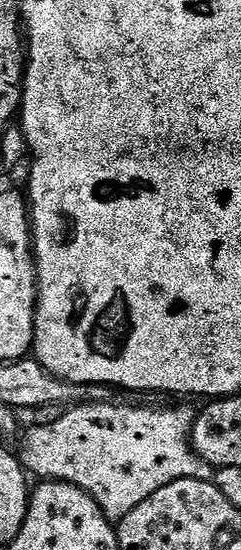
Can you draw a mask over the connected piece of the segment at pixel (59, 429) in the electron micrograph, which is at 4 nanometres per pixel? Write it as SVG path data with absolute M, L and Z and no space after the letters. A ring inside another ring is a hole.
M111 403L77 404L50 423L25 432L26 441L18 451L18 458L25 472L36 475L42 481L62 480L76 484L83 491L90 492L98 501L105 516L118 523L130 510L136 509L147 497L176 480L196 479L211 482L216 469L198 457L192 448L191 433L196 411L188 405L176 405L172 409L134 407Z

